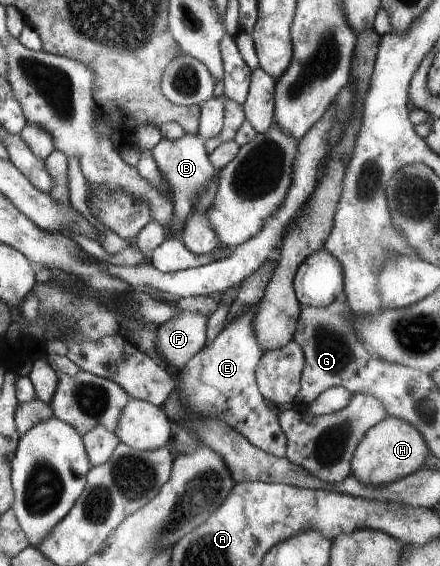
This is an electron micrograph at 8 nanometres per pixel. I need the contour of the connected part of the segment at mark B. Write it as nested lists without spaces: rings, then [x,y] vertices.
[[[198,133],[183,135],[175,141],[160,137],[157,145],[150,149],[153,159],[157,163],[157,171],[161,173],[161,177],[165,181],[165,189],[173,201],[173,219],[169,219],[169,223],[171,223],[169,236],[179,238],[183,219],[193,209],[197,195],[205,189],[205,185],[211,181],[213,175],[218,175],[218,170],[207,161],[207,153],[203,147],[204,140],[204,137],[201,137]]]

